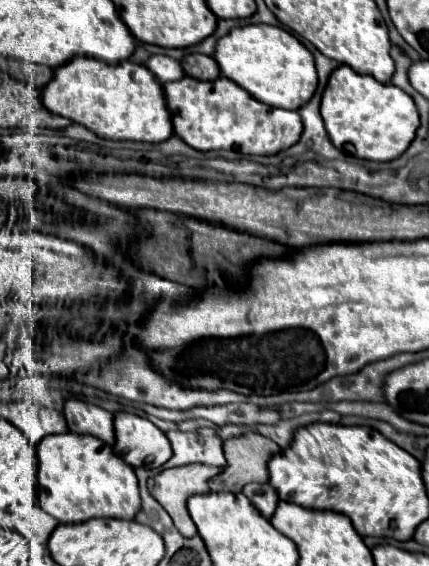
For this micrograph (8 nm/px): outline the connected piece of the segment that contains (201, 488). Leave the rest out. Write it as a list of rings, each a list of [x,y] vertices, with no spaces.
[[[188,464],[180,468],[170,468],[148,480],[150,494],[162,504],[162,508],[174,520],[174,526],[182,536],[196,536],[196,526],[186,510],[186,500],[194,494],[210,492],[208,480],[220,474],[220,468],[206,464]]]

